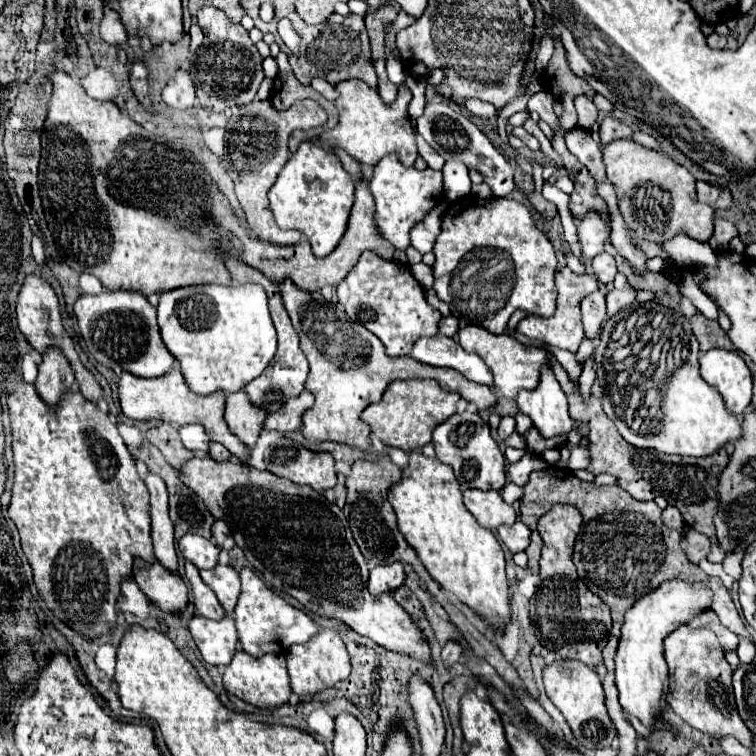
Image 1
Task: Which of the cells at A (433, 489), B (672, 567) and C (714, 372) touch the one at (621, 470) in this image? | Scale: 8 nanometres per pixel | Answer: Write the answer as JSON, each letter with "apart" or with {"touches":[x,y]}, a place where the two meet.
{"A":"apart","B":{"touches":[631,494]},"C":"apart"}

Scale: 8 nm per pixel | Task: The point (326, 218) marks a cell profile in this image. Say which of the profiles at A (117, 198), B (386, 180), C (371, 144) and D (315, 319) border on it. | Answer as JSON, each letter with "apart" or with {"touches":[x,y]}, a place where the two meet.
{"A":{"touches":[343,233]},"B":"apart","C":{"touches":[323,144]},"D":"apart"}

